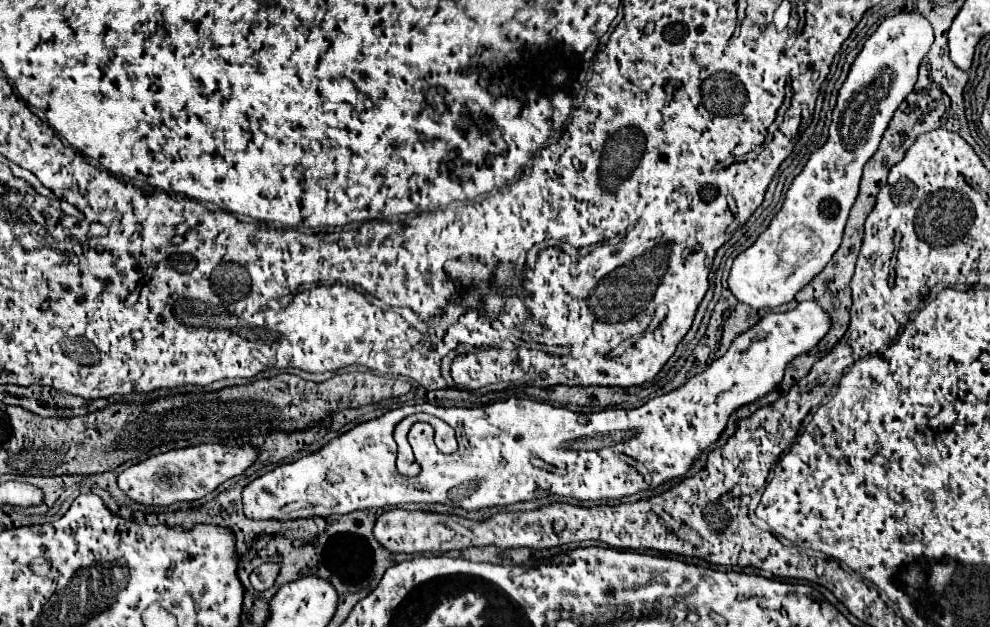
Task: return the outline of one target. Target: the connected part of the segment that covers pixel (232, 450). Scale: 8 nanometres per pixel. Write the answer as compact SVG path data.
M199 444L175 449L165 454L151 456L139 464L133 464L117 476L117 486L127 498L143 506L169 506L173 502L197 500L213 492L221 482L241 474L257 458L253 446L221 446L221 444Z

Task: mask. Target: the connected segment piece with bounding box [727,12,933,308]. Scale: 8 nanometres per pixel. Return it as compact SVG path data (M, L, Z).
M919 12L889 16L869 36L839 90L829 140L811 154L803 172L795 176L769 228L751 248L733 260L727 284L739 302L751 308L777 308L787 304L831 260L841 244L849 210L857 198L863 166L877 150L893 112L913 90L917 68L929 52L931 40L933 28Z

